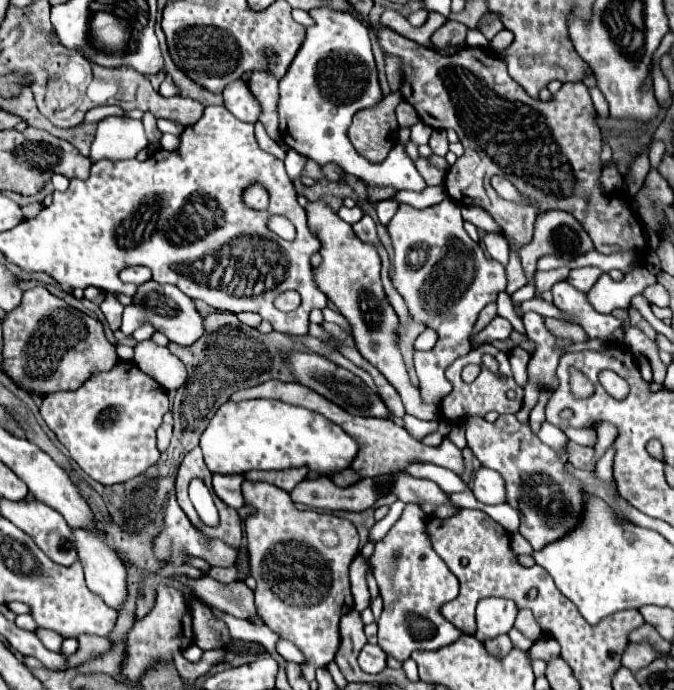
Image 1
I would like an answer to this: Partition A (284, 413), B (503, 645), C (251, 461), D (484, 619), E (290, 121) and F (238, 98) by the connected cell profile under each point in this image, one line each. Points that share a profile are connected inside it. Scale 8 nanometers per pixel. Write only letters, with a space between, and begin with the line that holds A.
A C
B
D
E
F

